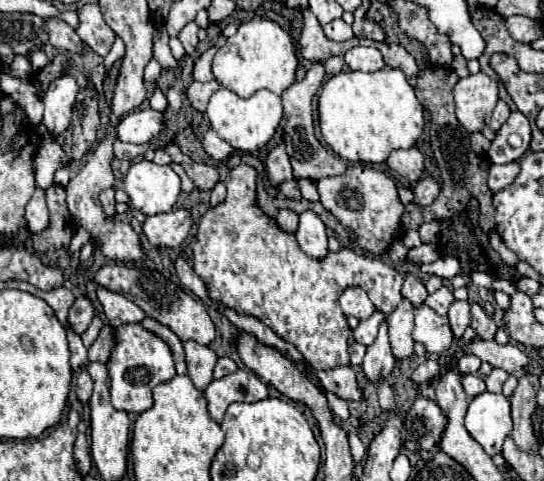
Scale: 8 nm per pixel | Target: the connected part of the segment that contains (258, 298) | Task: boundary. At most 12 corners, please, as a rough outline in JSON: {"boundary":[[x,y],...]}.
{"boundary":[[229,171],[199,223],[209,295],[257,317],[315,369],[349,365],[339,295],[385,315],[403,277],[351,247],[305,255]]}

